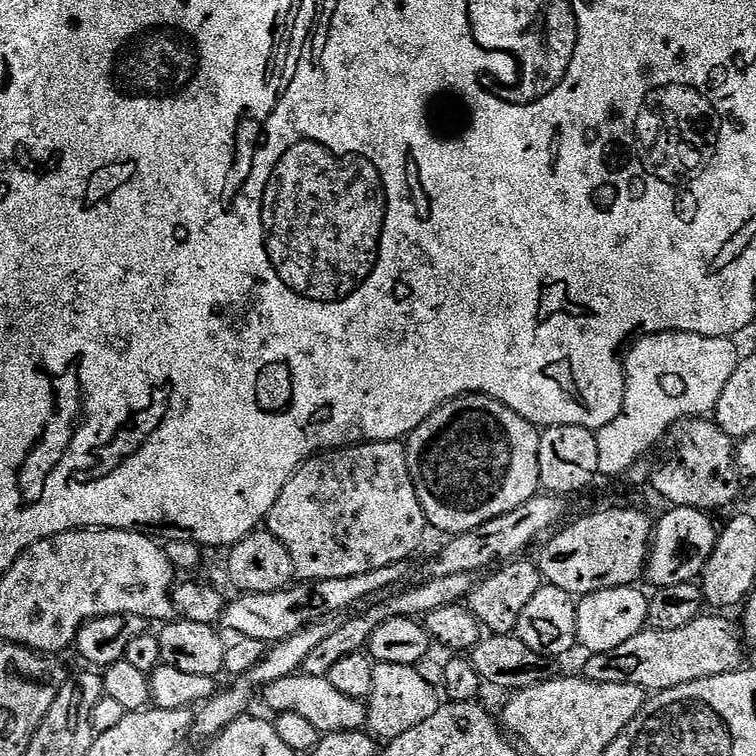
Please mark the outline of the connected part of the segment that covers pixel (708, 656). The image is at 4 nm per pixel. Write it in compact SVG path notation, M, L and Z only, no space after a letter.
M700 616L689 624L681 623L679 626L657 627L654 631L645 630L634 634L630 642L622 642L611 654L596 654L591 657L588 664L587 675L591 679L603 681L605 678L616 678L621 672L625 681L637 684L645 690L663 690L665 688L676 688L680 684L686 684L691 680L701 680L707 676L717 676L723 672L734 672L741 667L740 659L744 656L745 645L742 643L741 633L728 620L720 616Z

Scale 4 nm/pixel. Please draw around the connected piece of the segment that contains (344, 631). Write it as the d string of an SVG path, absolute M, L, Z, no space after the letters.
M459 572L453 576L428 578L425 584L420 584L417 588L392 599L386 606L378 604L370 609L364 616L356 616L348 619L340 626L337 625L328 638L326 638L322 644L318 644L318 646L306 656L302 667L303 675L326 678L333 670L334 664L338 663L343 656L355 654L360 649L363 649L364 647L362 646L367 642L368 636L371 633L373 635L377 629L379 629L380 625L389 617L398 615L416 616L418 612L427 614L438 608L445 608L448 604L463 601L468 593L472 591L473 587L474 576L471 572Z

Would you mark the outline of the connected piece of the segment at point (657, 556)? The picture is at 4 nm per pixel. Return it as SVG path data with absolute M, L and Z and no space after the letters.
M673 507L656 524L656 543L652 559L646 566L647 579L652 579L656 590L677 588L699 577L713 557L718 539L718 524L707 511L698 508Z

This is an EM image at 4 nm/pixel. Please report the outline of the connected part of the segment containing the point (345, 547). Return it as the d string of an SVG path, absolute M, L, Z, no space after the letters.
M369 440L362 444L341 446L335 450L324 450L304 461L286 482L274 510L266 521L267 531L273 532L290 550L294 558L295 579L300 582L354 578L356 576L356 550L366 554L368 566L372 566L372 548L394 548L386 556L410 554L410 550L421 551L424 527L430 521L424 517L422 502L412 481L405 445L398 440Z

